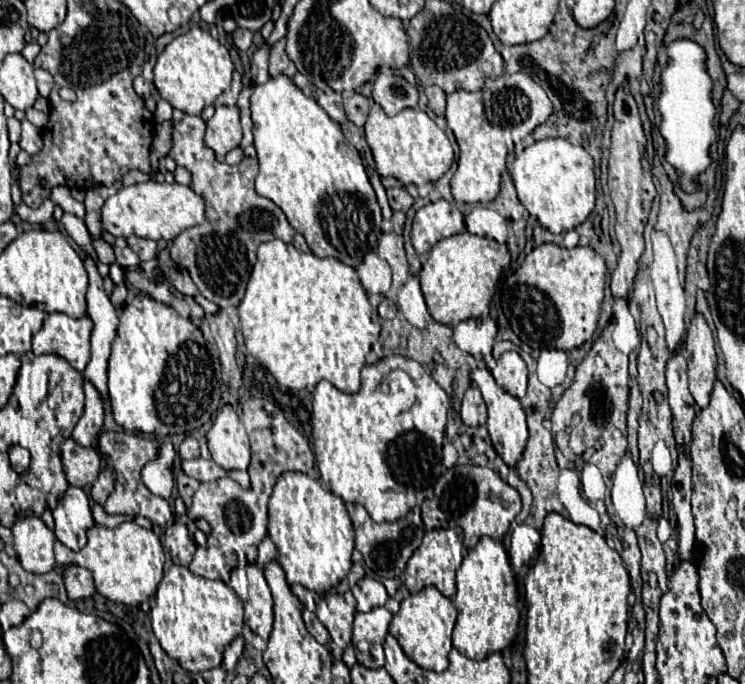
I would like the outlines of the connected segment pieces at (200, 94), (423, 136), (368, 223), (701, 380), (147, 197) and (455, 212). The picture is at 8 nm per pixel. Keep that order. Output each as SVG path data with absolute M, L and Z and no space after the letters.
M194 26L188 32L174 38L154 64L154 86L158 94L168 100L174 108L184 114L200 114L206 106L212 106L214 100L230 88L234 64L228 50L210 36L208 30Z
M378 104L372 106L366 120L366 142L372 150L376 172L380 176L394 176L404 184L436 182L452 164L454 150L444 130L420 108L404 108L396 116L386 116Z
M284 74L268 78L268 82L252 88L250 110L254 122L254 148L260 164L256 192L282 208L292 228L306 238L310 250L320 258L334 256L340 262L354 266L366 252L376 250L382 224L380 206L362 166L362 158L358 150L344 138L340 124L332 122L322 106L312 96L304 96L292 78Z
M694 314L688 326L688 336L684 342L688 352L688 384L696 400L696 406L702 408L710 400L710 388L716 380L716 352L714 338L702 314Z
M142 182L128 188L120 188L112 198L104 202L102 208L102 226L112 236L130 234L150 238L150 240L174 240L182 230L198 226L204 222L204 198L196 194L190 186L182 186L178 182Z
M436 200L426 206L422 206L414 220L412 220L412 230L410 230L410 240L418 256L426 254L438 240L458 234L464 230L464 216L462 212L446 202L446 200Z

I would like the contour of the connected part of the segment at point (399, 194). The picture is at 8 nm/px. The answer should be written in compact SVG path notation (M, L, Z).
M388 188L388 200L390 200L390 206L392 210L400 210L400 212L408 212L408 208L412 206L414 198L402 190L402 188Z

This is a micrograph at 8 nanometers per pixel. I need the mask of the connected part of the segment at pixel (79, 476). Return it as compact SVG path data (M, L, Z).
M72 438L62 444L62 468L70 484L78 488L92 486L100 472L100 456L94 448L78 446Z

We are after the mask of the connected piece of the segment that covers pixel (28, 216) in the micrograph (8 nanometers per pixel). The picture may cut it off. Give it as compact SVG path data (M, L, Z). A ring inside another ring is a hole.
M48 198L44 200L38 208L30 208L26 206L24 202L20 202L16 206L16 214L24 220L24 222L30 222L30 224L42 224L46 220L52 220L52 212L54 212L54 202Z

